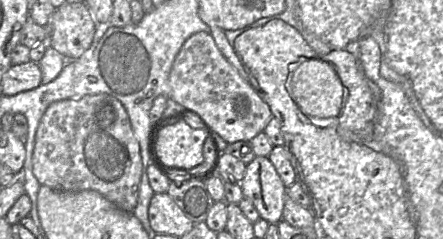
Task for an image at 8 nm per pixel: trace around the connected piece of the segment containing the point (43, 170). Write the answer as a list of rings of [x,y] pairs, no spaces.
[[[108,94],[51,103],[35,135],[33,174],[40,185],[54,190],[95,190],[118,208],[133,212],[142,175],[139,143],[123,104]]]

